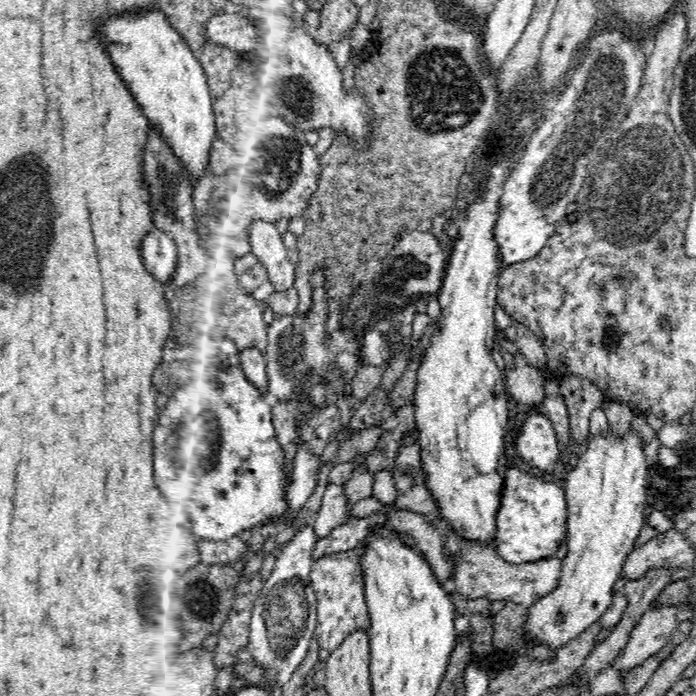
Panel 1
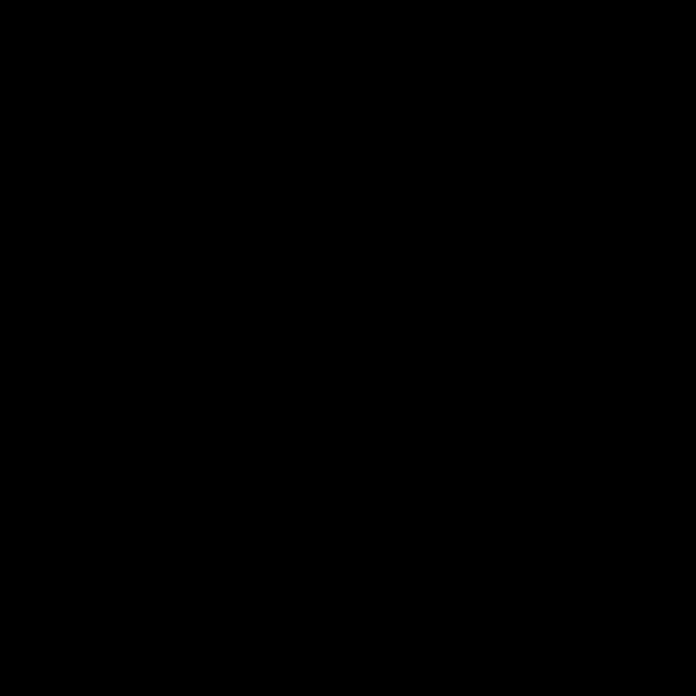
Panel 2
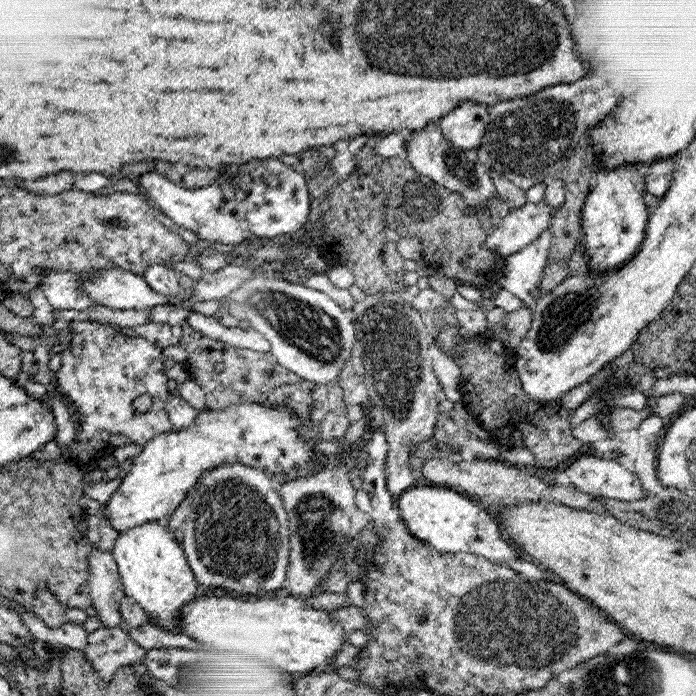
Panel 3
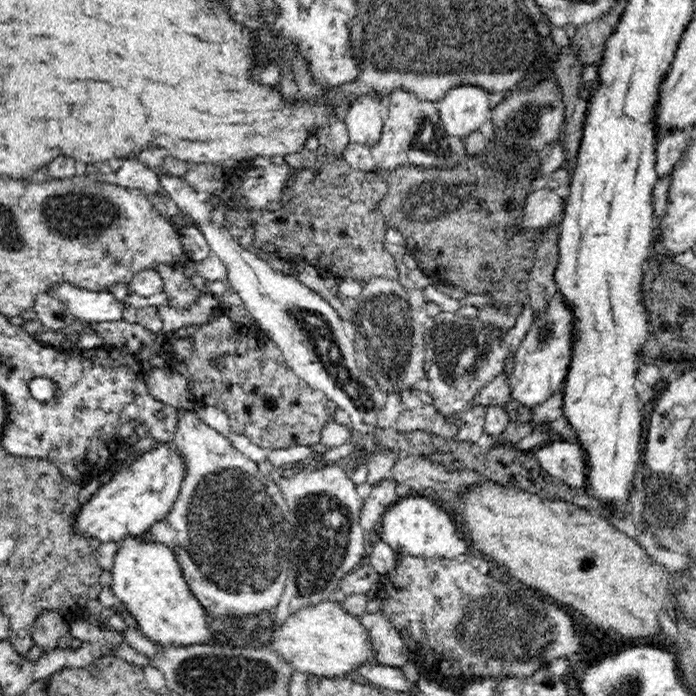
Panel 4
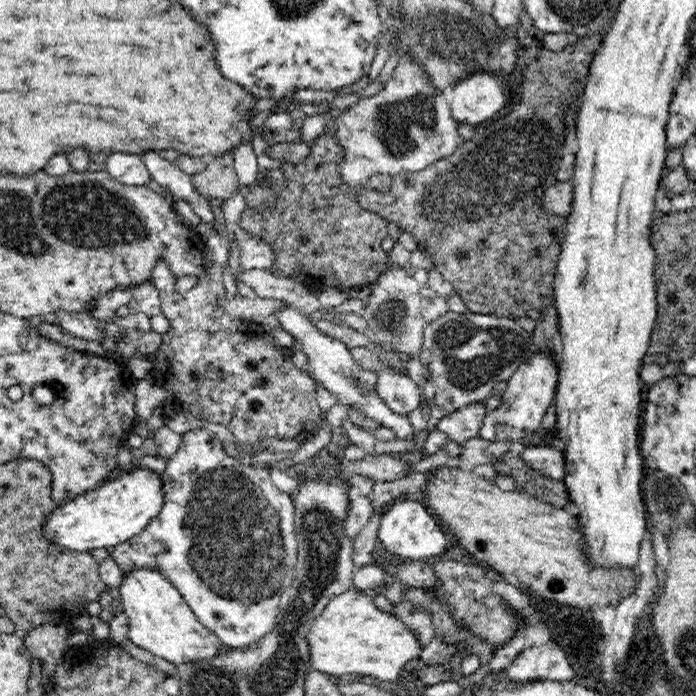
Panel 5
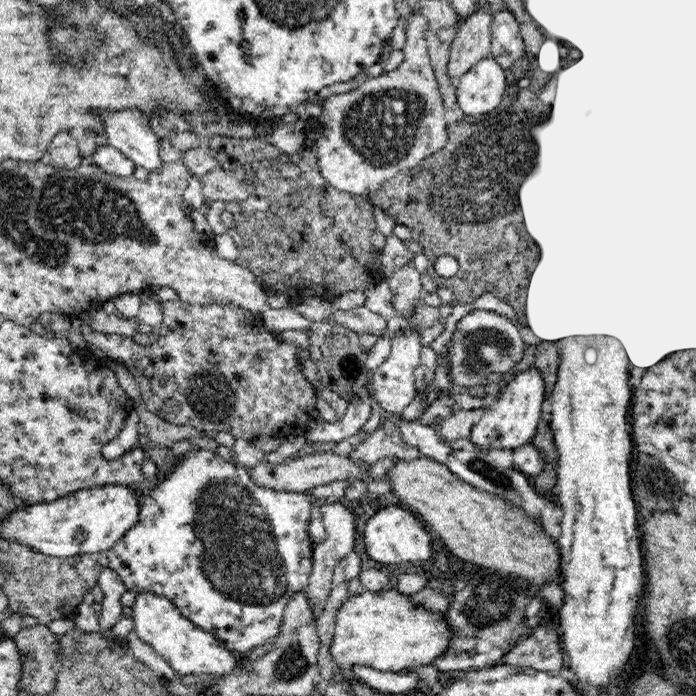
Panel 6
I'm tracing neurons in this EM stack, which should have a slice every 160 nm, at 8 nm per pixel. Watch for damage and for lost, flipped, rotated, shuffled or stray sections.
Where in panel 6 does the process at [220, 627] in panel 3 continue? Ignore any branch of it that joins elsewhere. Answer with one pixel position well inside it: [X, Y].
[383, 630]

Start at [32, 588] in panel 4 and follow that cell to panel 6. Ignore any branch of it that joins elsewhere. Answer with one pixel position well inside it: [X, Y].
[51, 589]

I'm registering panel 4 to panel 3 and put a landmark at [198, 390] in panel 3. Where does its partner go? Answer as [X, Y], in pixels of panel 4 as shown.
[198, 387]

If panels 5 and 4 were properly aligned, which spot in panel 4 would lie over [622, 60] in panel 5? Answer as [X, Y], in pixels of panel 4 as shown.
[620, 67]

